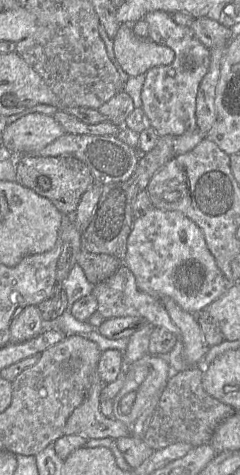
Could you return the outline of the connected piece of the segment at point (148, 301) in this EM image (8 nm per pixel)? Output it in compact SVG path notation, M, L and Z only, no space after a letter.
M123 263L112 276L95 284L92 294L97 299L97 312L104 319L125 316L140 317L153 327L165 328L176 336L179 335L179 328L170 318L162 300L140 291L133 273Z

